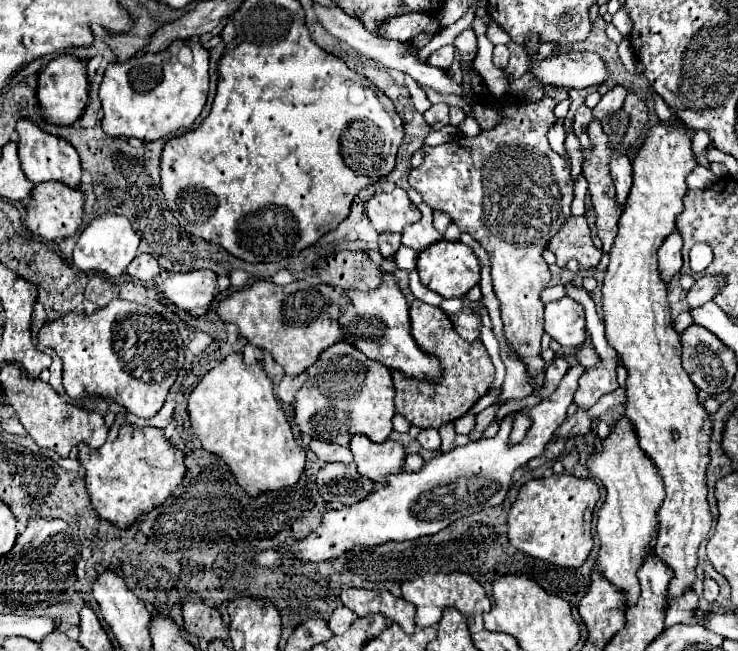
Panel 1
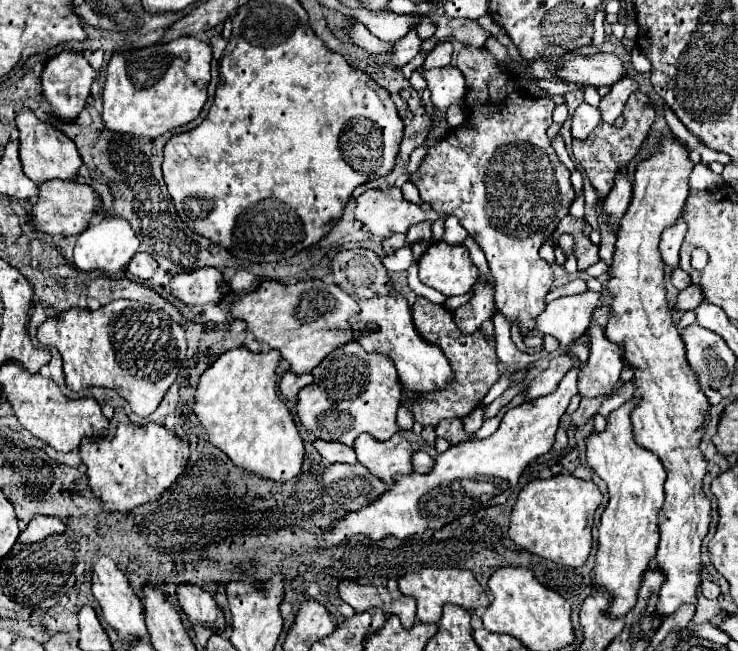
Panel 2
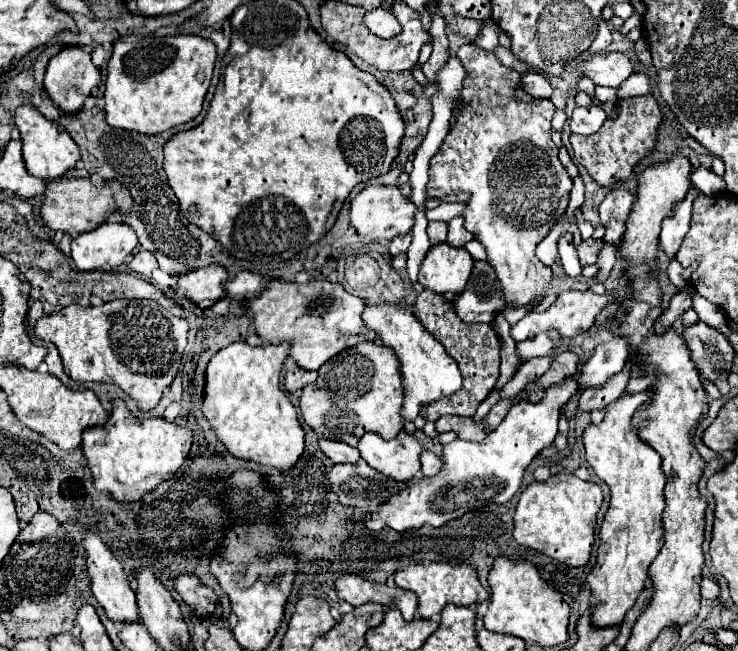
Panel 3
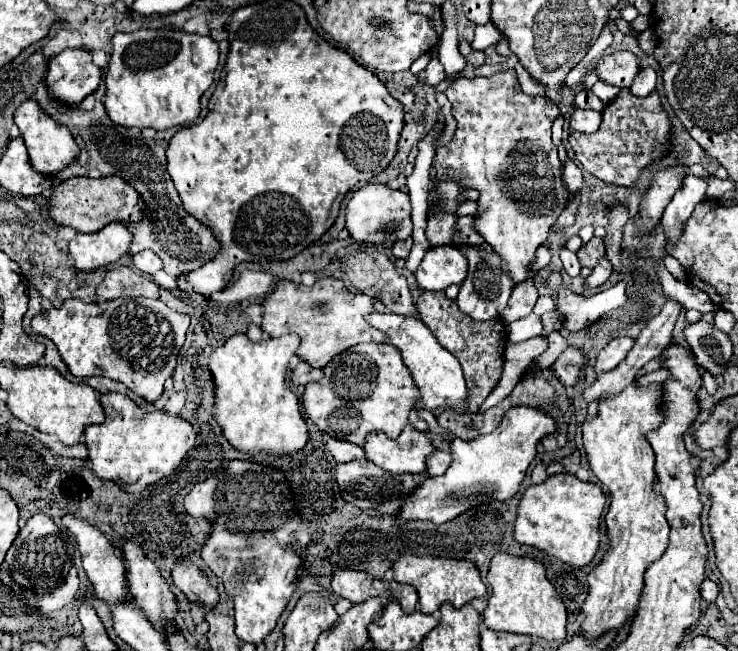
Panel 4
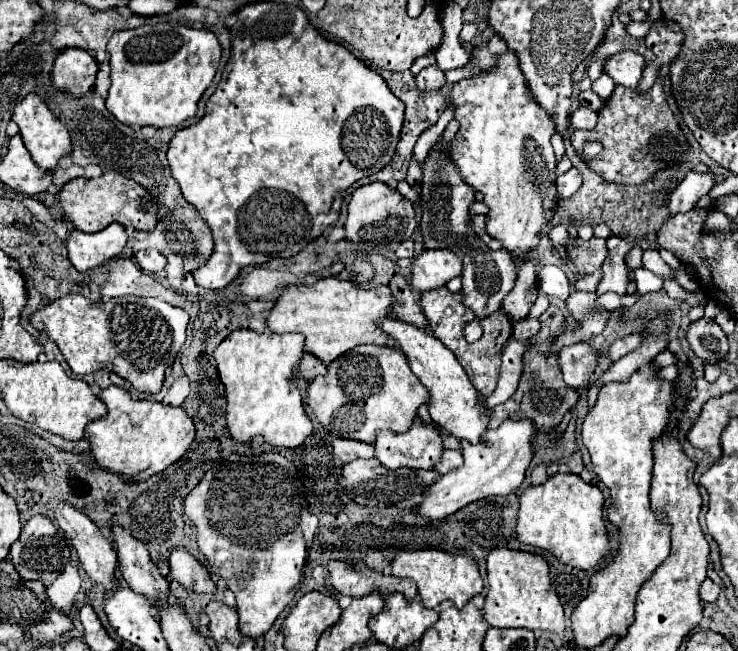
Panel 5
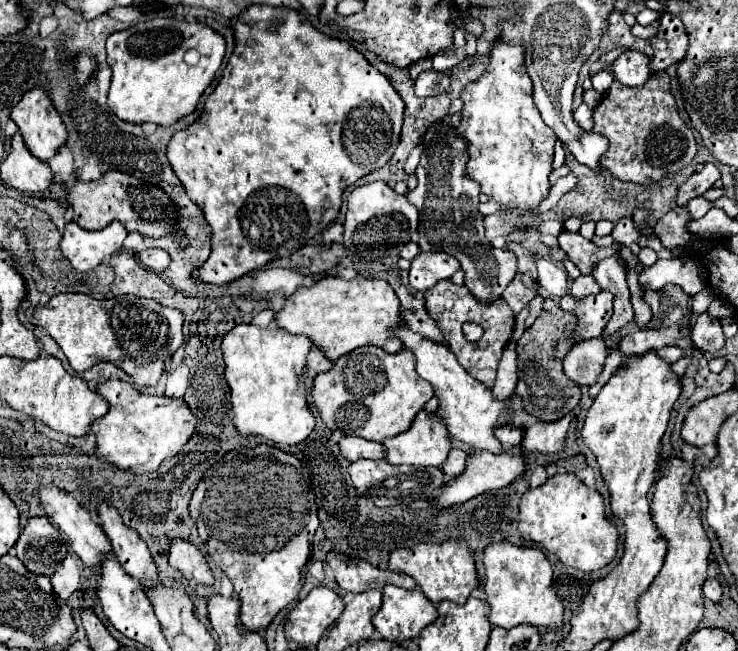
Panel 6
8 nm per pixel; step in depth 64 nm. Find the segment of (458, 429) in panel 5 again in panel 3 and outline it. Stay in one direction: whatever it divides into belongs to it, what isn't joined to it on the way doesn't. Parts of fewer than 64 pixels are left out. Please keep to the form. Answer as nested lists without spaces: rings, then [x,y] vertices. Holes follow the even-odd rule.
[[[376,304],[366,306],[362,314],[364,324],[378,334],[378,340],[398,354],[402,362],[402,378],[406,386],[404,418],[414,420],[416,414],[440,398],[452,398],[462,388],[462,374],[456,360],[444,350],[444,346],[420,324],[410,306],[400,304]]]

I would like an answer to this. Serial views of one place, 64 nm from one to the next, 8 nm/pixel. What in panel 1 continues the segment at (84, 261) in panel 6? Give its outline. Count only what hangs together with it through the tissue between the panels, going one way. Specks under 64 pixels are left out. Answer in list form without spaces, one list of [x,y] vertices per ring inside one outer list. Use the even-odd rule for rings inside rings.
[[[104,214],[100,218],[94,218],[80,234],[76,246],[74,246],[74,264],[84,272],[104,272],[112,278],[120,276],[126,266],[136,258],[138,254],[138,236],[132,230],[126,216],[114,216]]]

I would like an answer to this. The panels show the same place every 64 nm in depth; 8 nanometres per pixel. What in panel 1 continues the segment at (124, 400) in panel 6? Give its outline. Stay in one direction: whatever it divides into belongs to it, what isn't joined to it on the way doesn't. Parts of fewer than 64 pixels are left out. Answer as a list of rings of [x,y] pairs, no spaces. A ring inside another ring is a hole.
[[[122,414],[116,416],[110,426],[106,444],[100,448],[80,444],[78,458],[86,470],[86,490],[92,498],[92,506],[104,520],[114,522],[118,528],[128,528],[140,514],[160,506],[182,482],[186,472],[186,454],[176,448],[160,428],[134,428]]]

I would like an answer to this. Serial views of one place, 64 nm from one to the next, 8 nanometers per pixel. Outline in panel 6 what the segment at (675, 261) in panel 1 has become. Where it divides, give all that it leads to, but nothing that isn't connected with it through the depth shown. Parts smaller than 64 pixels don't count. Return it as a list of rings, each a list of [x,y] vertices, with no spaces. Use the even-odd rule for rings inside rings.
[[[706,162],[706,164],[704,164],[704,170],[700,170],[698,174],[692,174],[692,176],[688,178],[688,182],[680,186],[680,190],[678,190],[678,194],[676,194],[676,204],[678,204],[678,206],[686,206],[686,202],[688,202],[690,198],[696,198],[696,196],[704,194],[708,188],[712,188],[712,184],[714,184],[718,178],[720,178],[718,166],[712,164],[712,162]]]

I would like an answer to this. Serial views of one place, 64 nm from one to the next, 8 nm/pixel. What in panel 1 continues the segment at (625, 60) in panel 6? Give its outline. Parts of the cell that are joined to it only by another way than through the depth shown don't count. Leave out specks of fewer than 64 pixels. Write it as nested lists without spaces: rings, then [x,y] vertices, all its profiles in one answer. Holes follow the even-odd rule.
[[[568,52],[536,62],[530,72],[544,84],[562,88],[600,86],[610,78],[608,64],[594,52]]]

